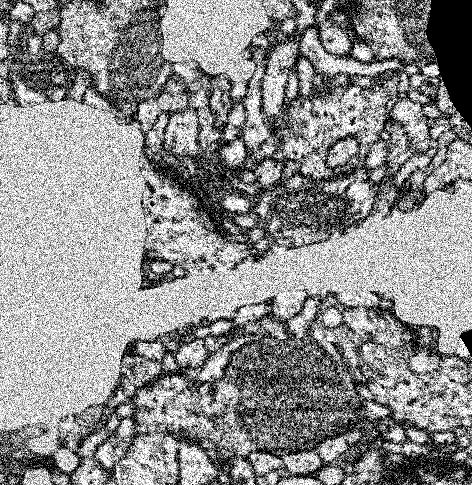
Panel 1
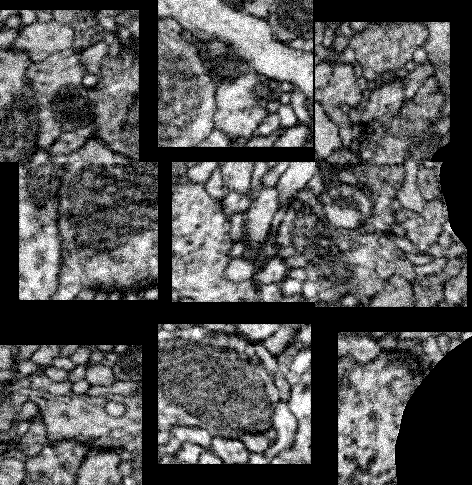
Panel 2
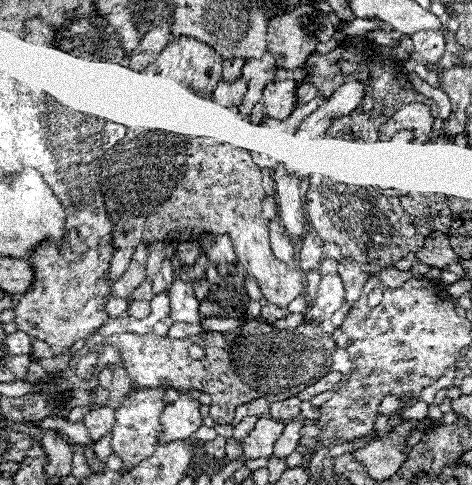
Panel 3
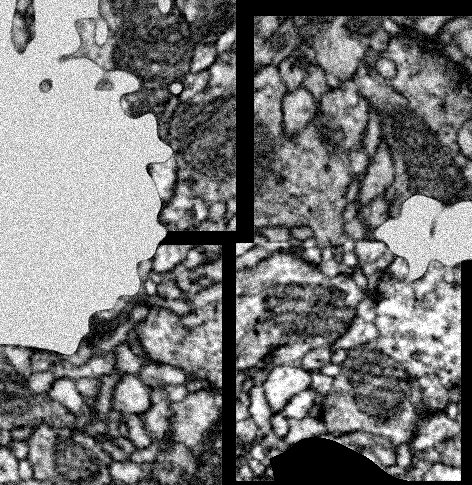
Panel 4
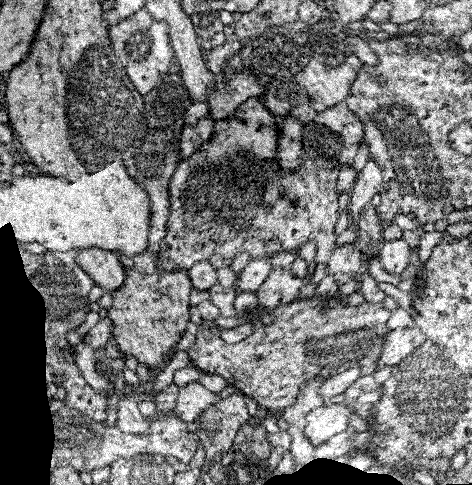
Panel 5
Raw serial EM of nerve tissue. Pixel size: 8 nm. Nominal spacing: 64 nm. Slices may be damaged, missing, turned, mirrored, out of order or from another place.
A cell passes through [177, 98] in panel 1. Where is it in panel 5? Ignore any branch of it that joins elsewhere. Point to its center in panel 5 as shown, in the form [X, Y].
[305, 113]

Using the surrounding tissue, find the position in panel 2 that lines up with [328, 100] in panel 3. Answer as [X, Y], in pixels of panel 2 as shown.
[286, 168]

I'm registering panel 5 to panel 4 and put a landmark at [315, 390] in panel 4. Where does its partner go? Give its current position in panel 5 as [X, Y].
[365, 419]

